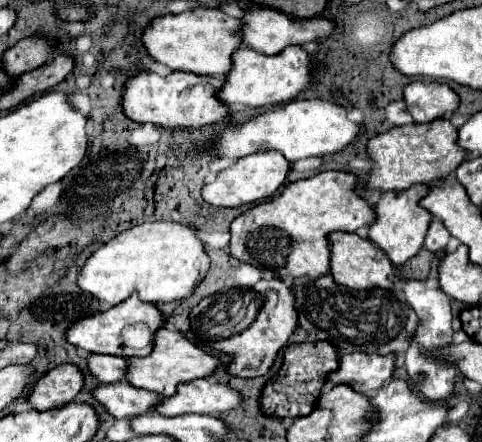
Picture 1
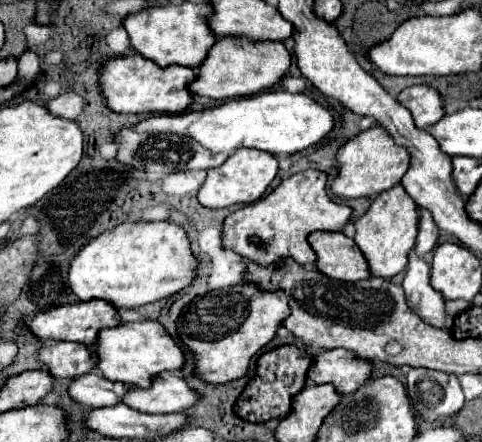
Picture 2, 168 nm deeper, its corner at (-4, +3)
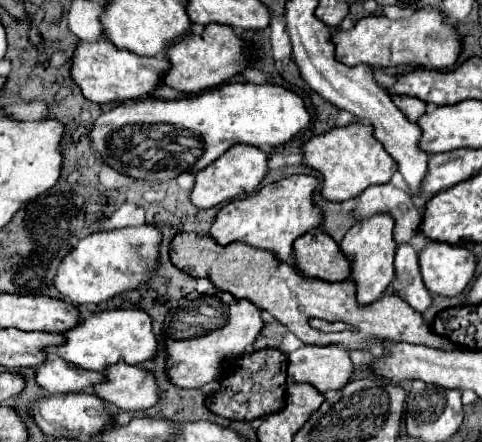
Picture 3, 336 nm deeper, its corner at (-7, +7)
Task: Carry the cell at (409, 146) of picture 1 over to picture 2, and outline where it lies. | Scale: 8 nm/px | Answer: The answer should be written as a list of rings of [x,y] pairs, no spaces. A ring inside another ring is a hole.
[[[368,128],[356,138],[350,138],[336,152],[336,170],[338,176],[332,182],[332,192],[340,198],[362,198],[372,194],[382,194],[400,182],[408,170],[408,152],[402,146],[392,144],[392,138],[380,128]]]

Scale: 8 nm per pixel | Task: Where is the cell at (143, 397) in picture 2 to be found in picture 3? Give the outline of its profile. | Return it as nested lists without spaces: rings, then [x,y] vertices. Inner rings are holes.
[[[115,364],[113,368],[107,368],[103,376],[107,380],[97,384],[93,392],[121,410],[149,410],[159,402],[161,390],[157,378],[147,368]]]

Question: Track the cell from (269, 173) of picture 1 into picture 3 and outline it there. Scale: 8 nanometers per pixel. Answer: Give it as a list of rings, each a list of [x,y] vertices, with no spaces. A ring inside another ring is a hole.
[[[247,144],[231,146],[219,160],[215,160],[213,164],[209,164],[205,170],[201,170],[197,174],[197,182],[191,192],[191,202],[197,208],[207,210],[217,204],[231,202],[239,196],[247,196],[247,194],[255,192],[259,188],[259,184],[263,182],[263,178],[267,176],[267,160],[269,160],[269,156],[255,146],[247,146]]]

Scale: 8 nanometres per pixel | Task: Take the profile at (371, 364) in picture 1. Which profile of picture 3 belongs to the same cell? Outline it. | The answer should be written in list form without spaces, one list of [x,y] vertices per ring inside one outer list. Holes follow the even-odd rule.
[[[301,346],[289,356],[287,374],[293,382],[309,382],[319,392],[343,388],[355,366],[349,358],[349,350],[341,346]]]

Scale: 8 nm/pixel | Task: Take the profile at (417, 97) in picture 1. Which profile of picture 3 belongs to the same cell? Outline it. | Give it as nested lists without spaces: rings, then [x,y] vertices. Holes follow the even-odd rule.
[[[395,94],[393,96],[393,102],[399,106],[399,110],[411,120],[411,122],[417,122],[425,112],[427,112],[427,104],[419,98],[413,98],[413,96],[401,96],[401,94]]]

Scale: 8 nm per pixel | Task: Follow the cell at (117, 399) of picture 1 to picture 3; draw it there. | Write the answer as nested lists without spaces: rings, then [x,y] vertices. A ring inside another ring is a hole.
[[[53,356],[53,360],[47,360],[37,368],[37,384],[49,394],[87,392],[93,390],[93,384],[101,384],[103,380],[101,372],[75,368],[75,364],[67,364],[59,356]]]

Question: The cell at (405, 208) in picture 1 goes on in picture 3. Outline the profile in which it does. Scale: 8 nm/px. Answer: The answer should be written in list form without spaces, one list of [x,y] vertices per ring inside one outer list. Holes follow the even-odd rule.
[[[375,214],[369,216],[367,220],[359,220],[343,238],[341,248],[343,252],[353,260],[353,272],[351,272],[351,280],[357,282],[357,300],[359,304],[371,304],[375,302],[391,284],[391,280],[395,278],[395,264],[393,264],[393,256],[395,256],[395,238],[393,238],[393,228],[395,228],[395,220],[391,214]]]

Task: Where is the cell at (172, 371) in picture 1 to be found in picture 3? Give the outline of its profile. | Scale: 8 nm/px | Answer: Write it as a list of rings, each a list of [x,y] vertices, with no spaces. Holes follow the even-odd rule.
[[[105,310],[95,312],[91,318],[83,318],[77,328],[65,332],[67,344],[61,348],[47,348],[47,352],[61,356],[63,360],[77,364],[85,370],[105,372],[117,362],[143,364],[157,354],[157,338],[151,326],[151,316],[143,310]]]

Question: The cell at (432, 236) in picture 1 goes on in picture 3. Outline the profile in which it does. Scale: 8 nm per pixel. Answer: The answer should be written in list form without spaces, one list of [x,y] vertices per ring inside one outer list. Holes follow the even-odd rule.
[[[383,184],[383,186],[367,188],[357,198],[359,198],[359,204],[355,208],[355,216],[359,220],[379,212],[393,214],[397,244],[407,244],[411,242],[413,236],[419,234],[423,212],[413,204],[413,198],[409,192],[399,190],[393,184]]]

